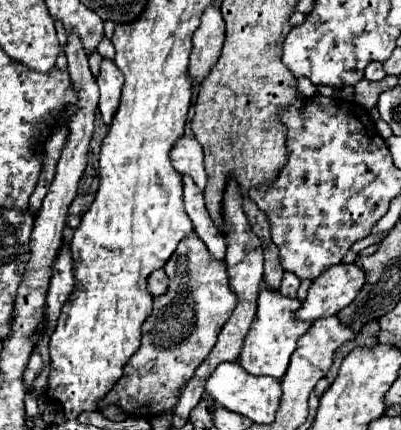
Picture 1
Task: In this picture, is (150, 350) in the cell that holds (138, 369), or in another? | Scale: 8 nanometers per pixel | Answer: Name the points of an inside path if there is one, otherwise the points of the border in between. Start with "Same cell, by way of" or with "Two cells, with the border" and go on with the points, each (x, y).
Same cell, by way of (141, 360)

